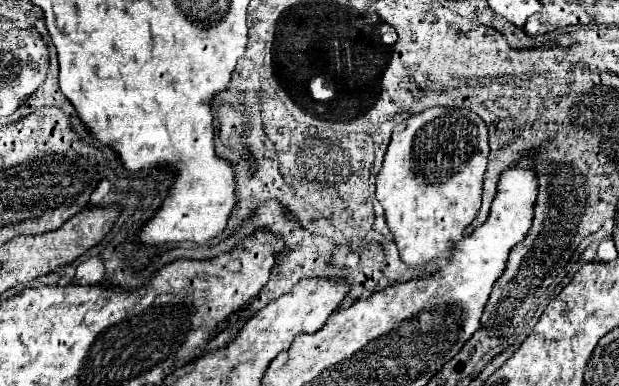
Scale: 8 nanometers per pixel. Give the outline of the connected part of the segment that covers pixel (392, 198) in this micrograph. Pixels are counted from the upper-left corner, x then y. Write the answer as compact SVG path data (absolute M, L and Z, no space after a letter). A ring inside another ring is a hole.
M431 107L395 125L377 177L377 199L385 209L387 227L393 233L403 263L417 267L453 253L457 243L463 239L465 227L479 213L487 155L487 125L477 117L477 113L463 107Z

